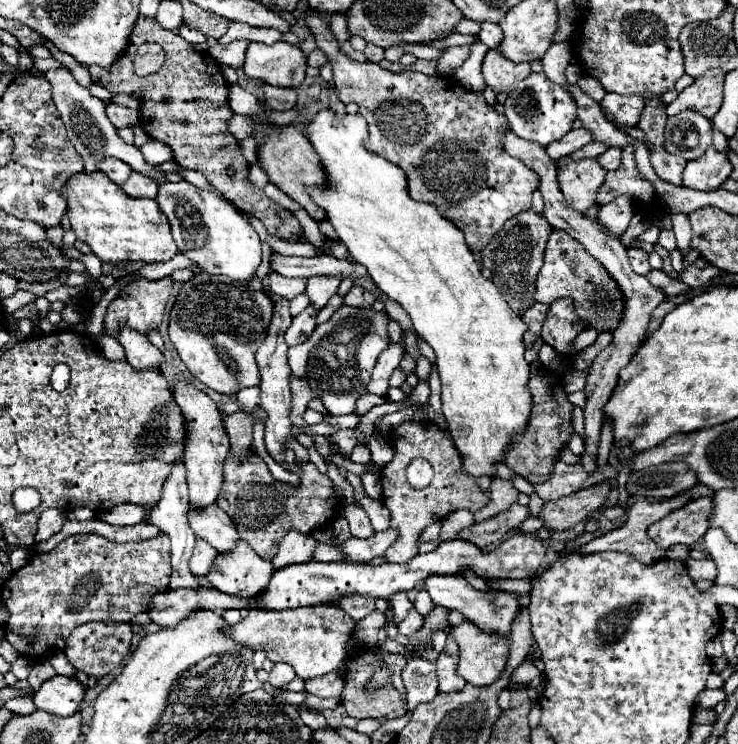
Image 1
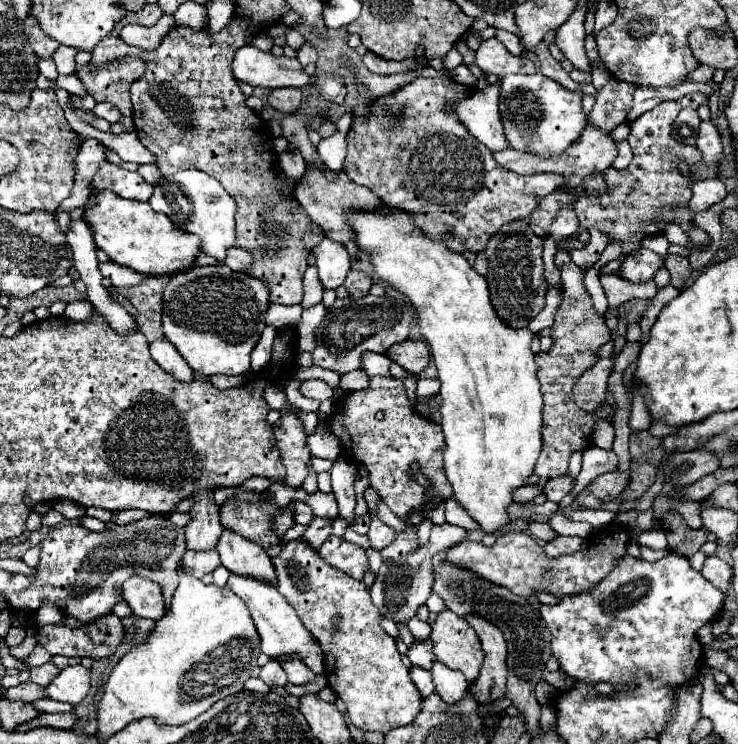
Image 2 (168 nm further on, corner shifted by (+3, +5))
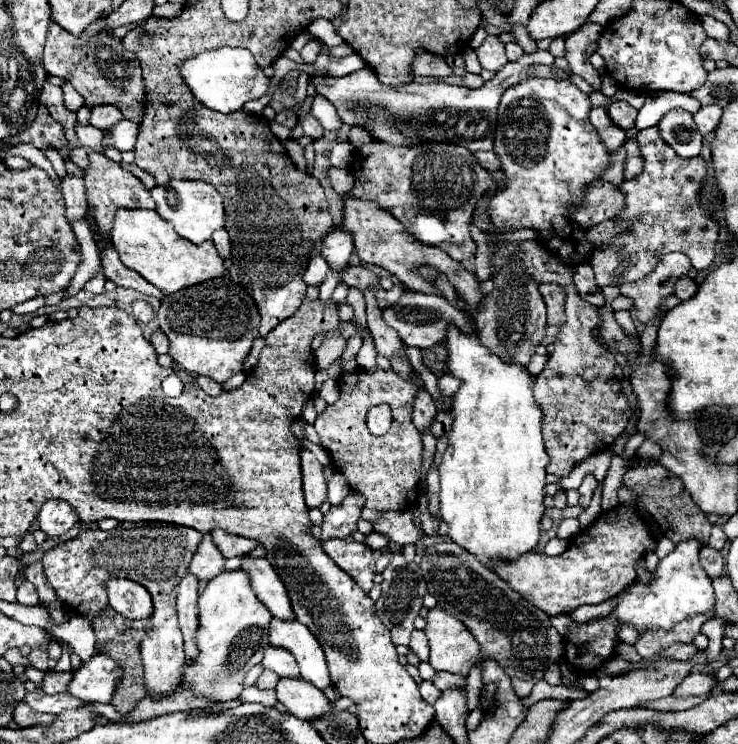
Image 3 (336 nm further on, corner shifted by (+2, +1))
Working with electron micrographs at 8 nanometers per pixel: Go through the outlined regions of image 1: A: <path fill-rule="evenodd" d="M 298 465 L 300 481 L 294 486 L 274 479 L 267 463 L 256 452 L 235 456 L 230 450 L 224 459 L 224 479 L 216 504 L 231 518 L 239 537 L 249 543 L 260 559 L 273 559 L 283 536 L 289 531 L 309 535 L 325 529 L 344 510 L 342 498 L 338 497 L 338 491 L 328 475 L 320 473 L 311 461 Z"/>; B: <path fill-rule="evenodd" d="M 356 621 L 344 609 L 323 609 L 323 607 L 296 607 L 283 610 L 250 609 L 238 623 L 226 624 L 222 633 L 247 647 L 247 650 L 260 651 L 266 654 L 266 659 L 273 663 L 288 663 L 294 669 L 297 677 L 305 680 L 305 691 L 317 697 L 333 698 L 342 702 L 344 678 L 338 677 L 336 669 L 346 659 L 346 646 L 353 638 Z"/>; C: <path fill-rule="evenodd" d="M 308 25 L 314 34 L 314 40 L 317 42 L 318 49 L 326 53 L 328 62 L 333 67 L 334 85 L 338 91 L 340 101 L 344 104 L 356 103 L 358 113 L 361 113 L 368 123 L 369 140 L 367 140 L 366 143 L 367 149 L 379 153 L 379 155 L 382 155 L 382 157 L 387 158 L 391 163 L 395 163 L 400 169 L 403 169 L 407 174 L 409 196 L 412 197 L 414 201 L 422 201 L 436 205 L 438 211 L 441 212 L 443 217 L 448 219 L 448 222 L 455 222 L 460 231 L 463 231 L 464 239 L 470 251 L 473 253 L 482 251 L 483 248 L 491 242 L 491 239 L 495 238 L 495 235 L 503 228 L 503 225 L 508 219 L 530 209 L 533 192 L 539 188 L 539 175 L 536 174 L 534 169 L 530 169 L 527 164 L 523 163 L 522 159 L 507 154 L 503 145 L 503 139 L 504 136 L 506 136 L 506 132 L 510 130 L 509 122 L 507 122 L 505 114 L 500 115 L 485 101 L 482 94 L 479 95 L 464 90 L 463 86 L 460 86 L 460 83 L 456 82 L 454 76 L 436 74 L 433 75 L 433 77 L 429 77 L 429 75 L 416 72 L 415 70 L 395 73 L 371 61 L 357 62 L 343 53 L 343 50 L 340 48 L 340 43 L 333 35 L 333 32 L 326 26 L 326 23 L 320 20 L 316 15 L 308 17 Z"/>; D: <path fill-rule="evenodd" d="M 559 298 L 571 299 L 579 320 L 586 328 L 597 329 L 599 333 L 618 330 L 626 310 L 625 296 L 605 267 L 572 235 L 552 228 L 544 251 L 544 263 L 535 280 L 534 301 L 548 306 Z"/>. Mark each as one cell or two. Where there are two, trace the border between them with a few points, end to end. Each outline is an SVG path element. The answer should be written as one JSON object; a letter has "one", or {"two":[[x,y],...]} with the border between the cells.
{"A":"one","B":{"two":[[335,672],[331,671],[306,680]]},"C":"one","D":"one"}

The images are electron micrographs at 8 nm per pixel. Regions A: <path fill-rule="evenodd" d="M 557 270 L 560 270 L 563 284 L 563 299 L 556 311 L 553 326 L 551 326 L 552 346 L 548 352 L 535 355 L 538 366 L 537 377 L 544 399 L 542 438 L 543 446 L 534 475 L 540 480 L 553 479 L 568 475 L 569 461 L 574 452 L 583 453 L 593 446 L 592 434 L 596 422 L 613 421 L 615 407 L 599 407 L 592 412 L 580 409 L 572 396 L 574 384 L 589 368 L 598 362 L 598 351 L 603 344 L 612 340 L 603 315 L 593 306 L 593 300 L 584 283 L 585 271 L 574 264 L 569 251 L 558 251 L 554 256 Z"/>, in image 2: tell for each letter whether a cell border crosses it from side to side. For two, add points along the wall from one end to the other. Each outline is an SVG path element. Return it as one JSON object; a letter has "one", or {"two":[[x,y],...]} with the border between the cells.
{"A":"one"}

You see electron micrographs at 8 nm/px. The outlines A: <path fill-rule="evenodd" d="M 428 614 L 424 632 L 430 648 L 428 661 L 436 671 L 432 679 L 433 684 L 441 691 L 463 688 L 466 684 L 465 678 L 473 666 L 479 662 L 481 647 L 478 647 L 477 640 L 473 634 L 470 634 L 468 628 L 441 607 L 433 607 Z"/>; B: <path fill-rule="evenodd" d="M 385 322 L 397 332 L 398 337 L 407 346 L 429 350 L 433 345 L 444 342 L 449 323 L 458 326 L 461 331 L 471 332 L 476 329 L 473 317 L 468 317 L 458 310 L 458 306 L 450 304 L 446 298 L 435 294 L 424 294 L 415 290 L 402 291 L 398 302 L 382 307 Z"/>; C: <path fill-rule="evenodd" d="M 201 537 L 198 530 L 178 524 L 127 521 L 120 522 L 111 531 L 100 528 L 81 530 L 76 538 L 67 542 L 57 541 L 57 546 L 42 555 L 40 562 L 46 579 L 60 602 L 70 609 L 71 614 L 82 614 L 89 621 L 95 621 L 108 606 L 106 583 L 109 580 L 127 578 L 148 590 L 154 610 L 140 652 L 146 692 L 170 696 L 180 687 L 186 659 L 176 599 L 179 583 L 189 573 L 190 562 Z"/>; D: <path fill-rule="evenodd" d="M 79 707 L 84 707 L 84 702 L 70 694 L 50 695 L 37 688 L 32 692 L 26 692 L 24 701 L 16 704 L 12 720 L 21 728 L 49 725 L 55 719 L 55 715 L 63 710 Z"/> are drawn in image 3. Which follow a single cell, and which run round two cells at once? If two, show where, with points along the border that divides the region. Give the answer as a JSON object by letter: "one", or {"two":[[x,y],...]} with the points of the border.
{"A":{"two":[[436,671],[444,670],[450,673],[462,674],[465,677]]},"B":"one","C":"one","D":{"two":[[23,701],[37,711],[55,714]]}}

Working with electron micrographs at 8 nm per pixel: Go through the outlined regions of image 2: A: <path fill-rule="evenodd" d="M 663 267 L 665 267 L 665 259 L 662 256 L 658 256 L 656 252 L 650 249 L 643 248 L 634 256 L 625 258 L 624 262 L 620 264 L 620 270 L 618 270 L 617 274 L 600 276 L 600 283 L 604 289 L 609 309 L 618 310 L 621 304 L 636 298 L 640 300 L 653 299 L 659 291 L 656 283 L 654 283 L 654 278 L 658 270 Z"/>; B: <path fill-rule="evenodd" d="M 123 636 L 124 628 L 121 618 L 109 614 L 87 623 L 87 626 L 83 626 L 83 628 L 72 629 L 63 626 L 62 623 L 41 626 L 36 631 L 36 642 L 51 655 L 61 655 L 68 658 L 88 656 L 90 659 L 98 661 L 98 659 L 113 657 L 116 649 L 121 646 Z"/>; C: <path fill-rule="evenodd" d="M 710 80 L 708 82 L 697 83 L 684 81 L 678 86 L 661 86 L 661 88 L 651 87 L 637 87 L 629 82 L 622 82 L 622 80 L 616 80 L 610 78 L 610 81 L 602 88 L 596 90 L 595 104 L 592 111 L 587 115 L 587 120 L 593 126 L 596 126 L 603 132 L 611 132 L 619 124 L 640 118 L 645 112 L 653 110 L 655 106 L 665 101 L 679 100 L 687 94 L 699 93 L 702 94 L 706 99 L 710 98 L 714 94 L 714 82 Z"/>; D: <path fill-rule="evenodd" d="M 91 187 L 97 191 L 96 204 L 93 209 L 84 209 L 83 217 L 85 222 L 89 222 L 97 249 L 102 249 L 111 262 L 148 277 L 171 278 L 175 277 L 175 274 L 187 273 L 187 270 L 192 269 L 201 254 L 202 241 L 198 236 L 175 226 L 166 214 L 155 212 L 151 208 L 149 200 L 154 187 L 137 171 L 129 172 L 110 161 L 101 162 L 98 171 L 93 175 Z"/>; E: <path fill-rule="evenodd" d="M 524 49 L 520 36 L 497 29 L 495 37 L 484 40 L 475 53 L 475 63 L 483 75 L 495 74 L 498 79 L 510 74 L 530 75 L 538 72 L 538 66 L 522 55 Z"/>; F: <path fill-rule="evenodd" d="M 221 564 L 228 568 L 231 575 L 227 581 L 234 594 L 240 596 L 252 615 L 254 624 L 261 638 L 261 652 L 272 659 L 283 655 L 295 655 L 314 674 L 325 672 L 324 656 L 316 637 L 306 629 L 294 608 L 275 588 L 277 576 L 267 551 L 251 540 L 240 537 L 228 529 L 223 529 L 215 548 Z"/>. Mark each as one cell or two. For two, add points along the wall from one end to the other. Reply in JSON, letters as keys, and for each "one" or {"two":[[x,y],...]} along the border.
{"A":{"two":[[617,274],[628,281],[653,281]]},"B":"one","C":{"two":[[636,86],[632,95],[632,104],[626,117],[627,120]]},"D":{"two":[[97,192],[108,189],[124,198],[148,202]]},"E":{"two":[[494,37],[511,53],[521,55]]},"F":{"two":[[231,574],[253,577],[256,580],[274,585]]}}

